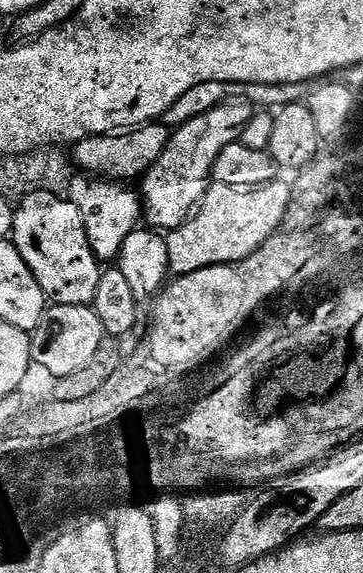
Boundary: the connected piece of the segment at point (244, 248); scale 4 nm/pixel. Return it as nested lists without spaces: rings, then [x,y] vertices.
[[[272,179],[258,187],[236,187],[210,182],[192,213],[164,236],[167,261],[174,276],[195,273],[211,265],[243,261],[272,235],[278,234],[287,213],[290,184]]]

